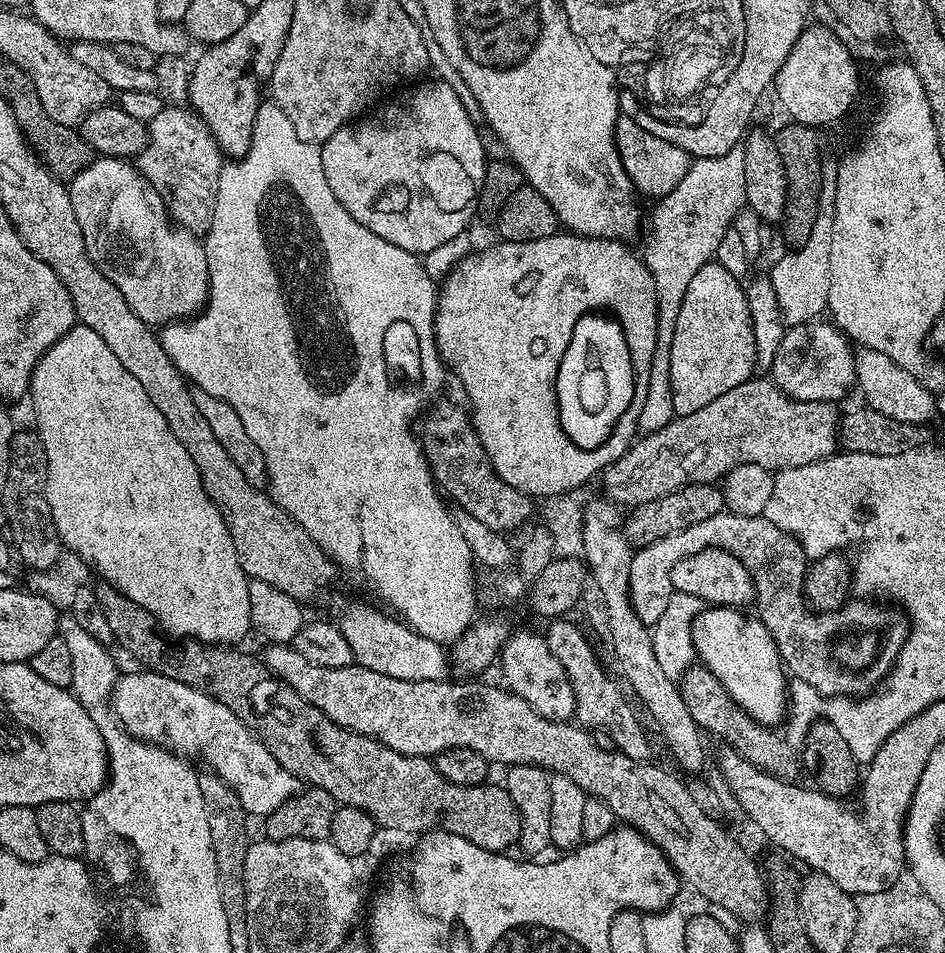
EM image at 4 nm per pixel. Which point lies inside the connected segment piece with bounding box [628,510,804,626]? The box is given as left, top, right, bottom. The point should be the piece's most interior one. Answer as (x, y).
(754, 540)

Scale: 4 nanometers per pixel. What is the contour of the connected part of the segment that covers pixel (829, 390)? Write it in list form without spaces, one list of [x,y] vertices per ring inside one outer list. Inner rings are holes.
[[[809,322],[807,324],[798,324],[789,327],[785,331],[784,336],[775,345],[776,353],[772,356],[772,373],[770,373],[771,379],[776,385],[784,391],[788,396],[793,396],[795,400],[829,400],[832,402],[840,402],[840,399],[847,394],[848,391],[853,391],[856,382],[856,354],[853,345],[850,343],[847,336],[836,327],[835,323],[827,322],[828,324],[820,324],[821,322]]]

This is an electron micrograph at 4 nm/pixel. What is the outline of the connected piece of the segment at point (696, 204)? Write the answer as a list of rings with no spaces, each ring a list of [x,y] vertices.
[[[743,147],[731,148],[718,158],[696,158],[691,161],[689,172],[670,193],[655,201],[652,217],[647,217],[642,259],[654,278],[658,302],[658,334],[654,358],[646,364],[646,383],[642,414],[636,417],[636,431],[640,434],[662,430],[676,419],[674,394],[670,386],[670,342],[674,342],[674,326],[682,298],[702,266],[717,259],[716,251],[736,223],[736,216],[745,207],[746,162]]]

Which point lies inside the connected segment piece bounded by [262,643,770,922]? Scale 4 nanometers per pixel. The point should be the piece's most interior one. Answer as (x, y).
(423, 718)

